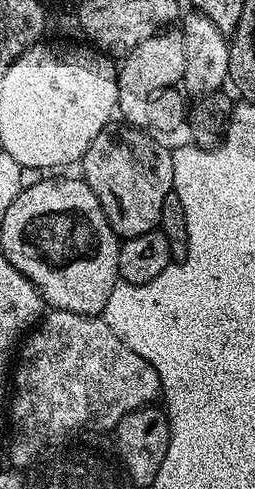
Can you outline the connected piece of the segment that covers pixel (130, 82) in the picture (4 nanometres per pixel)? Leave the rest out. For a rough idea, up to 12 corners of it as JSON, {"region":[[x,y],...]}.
{"region":[[161,30],[123,57],[118,116],[144,128],[157,92],[184,79],[179,31]]}

